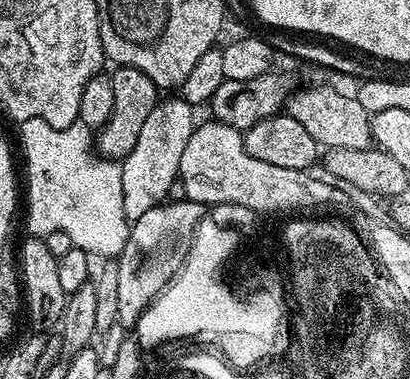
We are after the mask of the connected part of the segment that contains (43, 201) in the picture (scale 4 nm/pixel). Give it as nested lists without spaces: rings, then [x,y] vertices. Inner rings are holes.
[[[25,119],[18,124],[19,127],[19,143],[23,146],[23,159],[27,162],[27,227],[32,236],[45,237],[49,233],[69,233],[69,237],[73,237],[75,246],[89,254],[103,254],[112,257],[118,257],[125,249],[125,241],[131,232],[131,223],[128,222],[125,209],[122,207],[122,187],[121,175],[122,169],[116,160],[100,157],[93,150],[93,131],[81,122],[76,121],[73,125],[69,125],[65,129],[53,129],[53,125],[49,125],[43,119]]]

